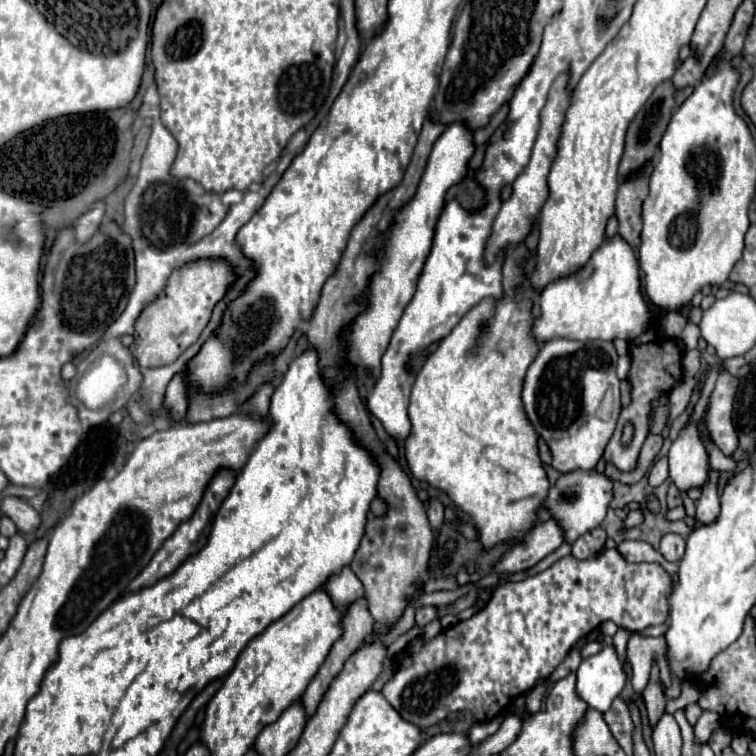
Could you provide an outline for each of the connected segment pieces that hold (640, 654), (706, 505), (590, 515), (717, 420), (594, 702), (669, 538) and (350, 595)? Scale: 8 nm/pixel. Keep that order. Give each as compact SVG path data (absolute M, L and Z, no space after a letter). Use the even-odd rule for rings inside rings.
M633 634L627 644L627 658L631 662L631 682L635 692L643 692L649 682L650 665L653 656L661 656L665 652L665 640L659 638L645 638Z
M709 472L709 484L703 486L703 494L697 500L697 520L701 524L711 524L719 514L719 492L717 492L717 472Z
M573 470L569 474L563 474L549 490L549 496L545 500L545 510L553 514L553 518L563 526L565 540L575 542L579 536L583 536L587 530L597 528L601 520L607 514L607 506L611 502L611 490L613 484L605 474L597 474L595 470Z
M723 370L709 398L711 400L709 414L698 422L699 433L707 425L711 441L727 456L732 456L733 450L737 448L737 434L731 422L731 410L733 410L733 398L735 398L737 384L739 380Z
M603 646L603 650L591 658L585 658L577 670L577 694L587 706L605 712L619 696L627 680L625 666L619 660L615 646Z
M665 534L661 538L659 552L665 556L665 560L679 562L681 556L683 556L683 552L685 552L685 538L681 538L679 534Z
M345 566L341 570L341 574L331 576L323 588L329 592L333 602L339 606L347 606L347 604L363 598L363 584L359 582L359 578L353 574L353 570L349 566Z

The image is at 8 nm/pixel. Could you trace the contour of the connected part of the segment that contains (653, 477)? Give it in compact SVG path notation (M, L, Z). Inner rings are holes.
M661 458L653 464L651 472L649 472L649 486L657 488L665 478L669 476L669 468L667 468L667 458Z

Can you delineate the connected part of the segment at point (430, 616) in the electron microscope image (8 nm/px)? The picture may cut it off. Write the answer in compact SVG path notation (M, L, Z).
M429 606L429 608L421 608L421 610L417 610L417 616L415 616L415 624L419 626L419 628L423 628L423 626L427 626L429 622L433 622L437 618L437 608L435 606Z

